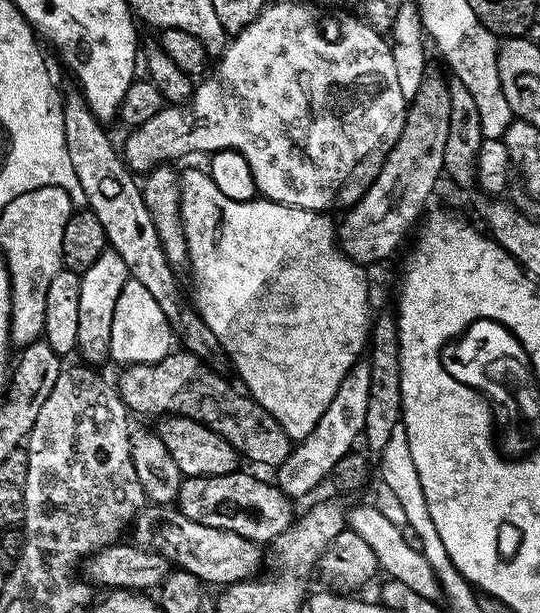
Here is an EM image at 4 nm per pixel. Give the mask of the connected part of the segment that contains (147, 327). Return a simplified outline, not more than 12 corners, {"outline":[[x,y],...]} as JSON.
{"outline":[[129,277],[112,317],[110,359],[163,360],[175,335],[163,308]]}

